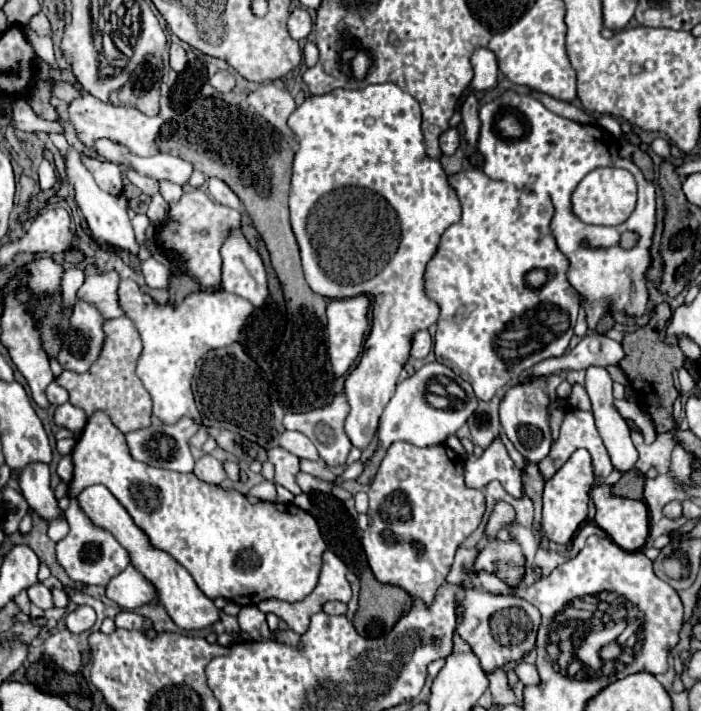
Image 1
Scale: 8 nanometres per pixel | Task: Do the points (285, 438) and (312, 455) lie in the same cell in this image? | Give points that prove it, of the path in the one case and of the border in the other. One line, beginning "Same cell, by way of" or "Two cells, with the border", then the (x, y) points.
Same cell, by way of (298, 450)

